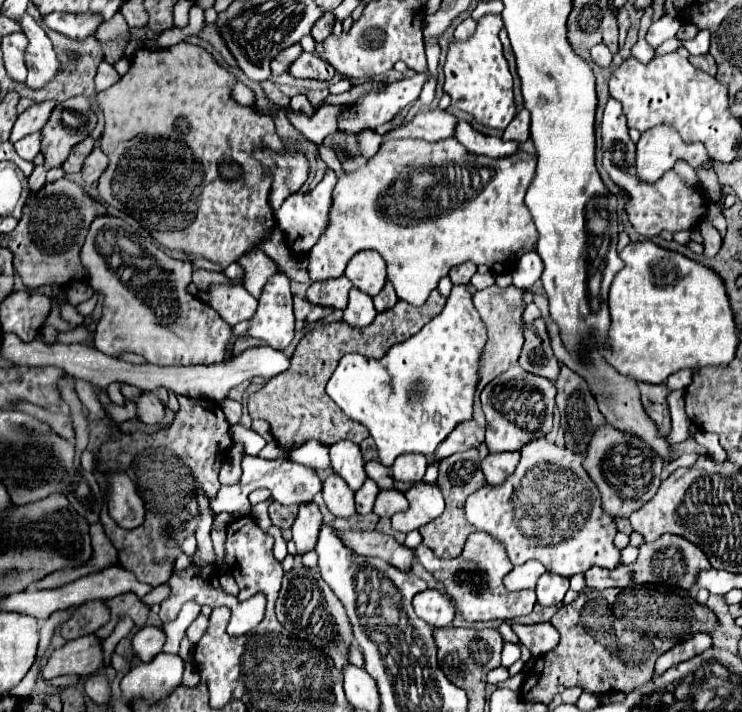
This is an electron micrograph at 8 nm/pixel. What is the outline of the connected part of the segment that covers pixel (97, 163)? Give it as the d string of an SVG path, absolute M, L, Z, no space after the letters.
M94 148L94 150L86 156L84 166L82 166L82 178L84 178L84 182L94 184L94 182L100 178L100 174L104 172L106 164L108 164L108 158L104 156L104 152L102 152L100 148Z

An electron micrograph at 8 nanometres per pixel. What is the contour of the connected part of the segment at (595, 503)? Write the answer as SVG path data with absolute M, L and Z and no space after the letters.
M538 438L526 444L514 474L502 486L484 484L466 500L468 522L506 546L510 562L538 560L548 572L570 578L590 566L620 566L620 550L614 546L616 524L600 508L600 492L582 468L582 456Z

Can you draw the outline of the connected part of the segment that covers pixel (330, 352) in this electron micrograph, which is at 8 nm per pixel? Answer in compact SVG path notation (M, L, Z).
M434 290L424 306L410 306L408 302L398 300L394 308L378 312L374 322L366 328L352 328L346 322L332 322L310 330L300 340L290 360L290 368L270 378L258 392L248 398L250 416L266 420L272 426L274 440L286 450L294 450L308 440L318 440L324 446L332 446L340 440L352 440L354 444L360 444L364 438L368 438L368 430L348 418L324 390L340 358L348 352L358 352L368 358L382 358L392 344L408 340L426 322L430 322L444 308L444 302L446 298Z

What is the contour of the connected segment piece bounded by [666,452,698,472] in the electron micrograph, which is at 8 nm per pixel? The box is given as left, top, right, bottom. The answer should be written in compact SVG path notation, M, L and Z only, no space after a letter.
M692 452L692 454L682 454L680 458L676 458L676 460L672 460L670 464L666 464L666 470L668 470L668 472L674 472L674 470L680 468L680 466L690 466L690 464L694 464L694 458L698 458L696 452Z

